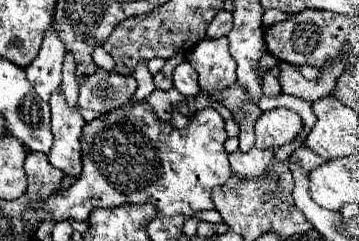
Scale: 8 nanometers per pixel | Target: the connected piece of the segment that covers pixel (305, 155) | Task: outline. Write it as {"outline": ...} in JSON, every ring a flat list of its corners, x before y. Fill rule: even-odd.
{"outline":[[307,146,295,148,293,154,297,156,295,160,299,160,299,164,301,164,301,168,305,168,305,172,311,172,315,166,319,166,319,164,325,162,321,156,317,156,315,152,311,152,311,148,307,148]]}

